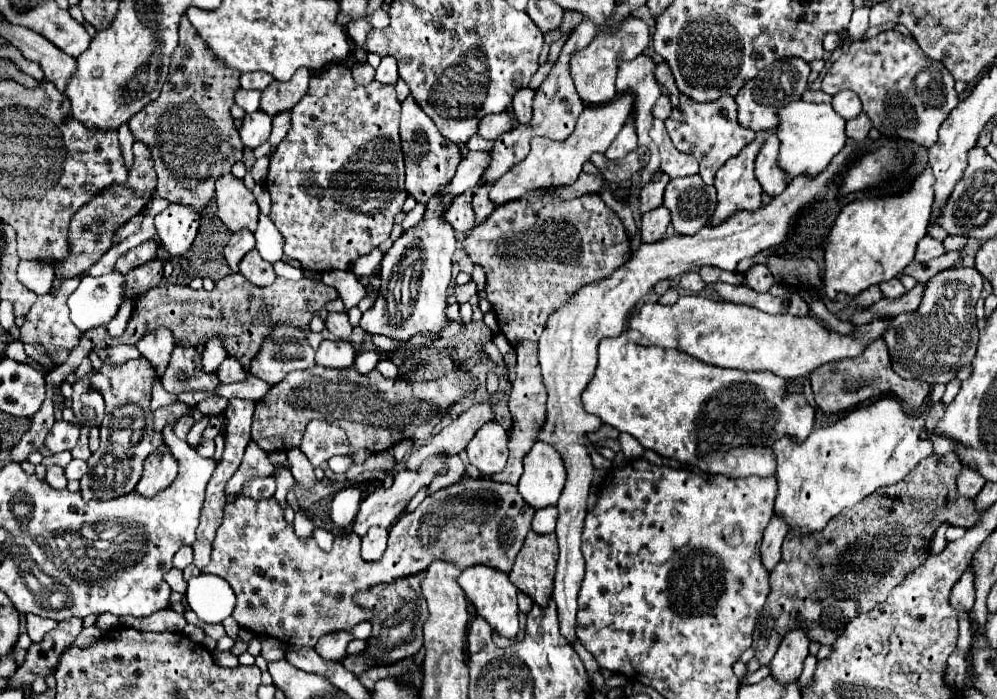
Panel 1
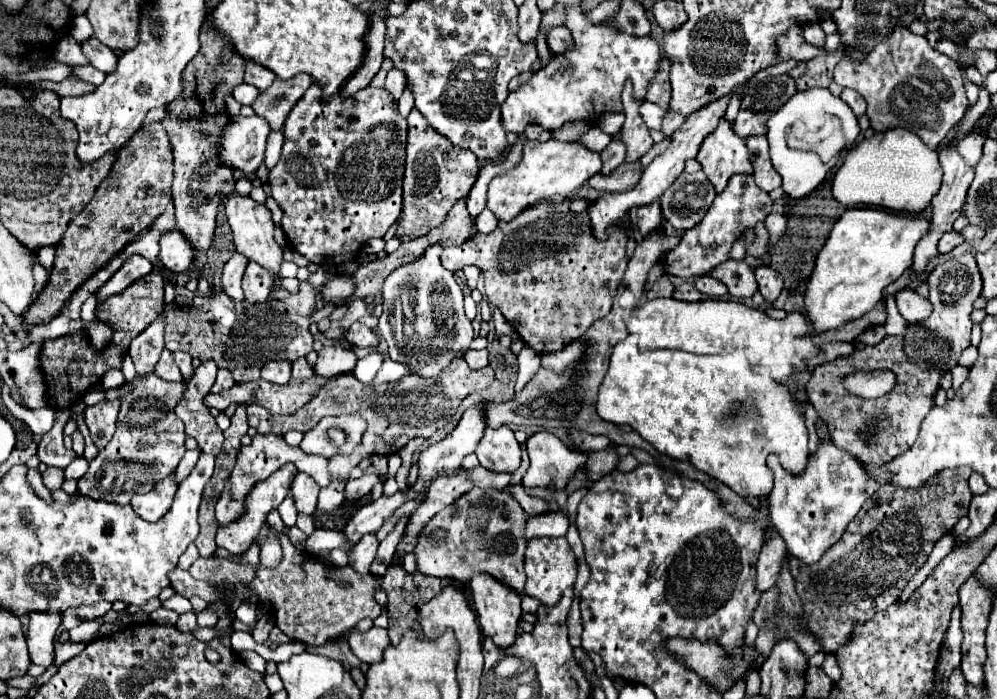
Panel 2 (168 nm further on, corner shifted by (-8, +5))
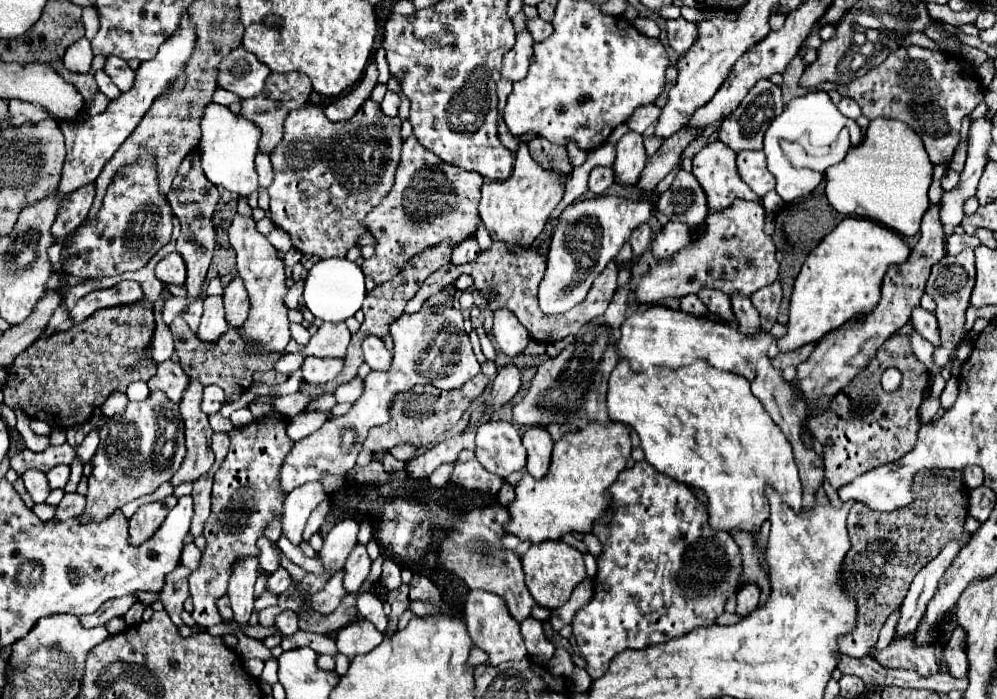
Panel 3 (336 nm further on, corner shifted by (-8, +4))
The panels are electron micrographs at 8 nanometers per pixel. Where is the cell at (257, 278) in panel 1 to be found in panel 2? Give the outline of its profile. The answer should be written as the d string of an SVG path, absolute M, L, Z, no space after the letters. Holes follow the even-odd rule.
M249 263L243 279L241 279L241 287L245 291L243 301L247 303L263 303L269 299L269 285L271 285L271 273L267 273L261 265L257 263Z

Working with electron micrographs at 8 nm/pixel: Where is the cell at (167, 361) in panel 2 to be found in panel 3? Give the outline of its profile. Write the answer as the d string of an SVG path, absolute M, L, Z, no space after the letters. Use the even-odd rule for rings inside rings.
M167 360L167 362L157 364L157 372L147 382L147 386L149 386L149 390L163 390L173 402L181 402L181 396L183 396L187 382L189 382L189 378L181 370L181 366Z

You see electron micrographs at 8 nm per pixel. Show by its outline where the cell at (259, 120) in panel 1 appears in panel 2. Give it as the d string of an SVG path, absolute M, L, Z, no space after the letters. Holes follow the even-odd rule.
M259 115L229 117L227 129L219 139L219 163L239 171L243 177L253 177L263 161L267 135L269 125Z

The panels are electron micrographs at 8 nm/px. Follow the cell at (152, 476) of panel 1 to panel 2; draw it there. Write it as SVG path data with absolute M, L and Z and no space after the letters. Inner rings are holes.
M169 475L165 481L155 485L149 493L133 495L131 507L145 521L159 521L169 511L175 491L177 491L177 485L173 481L173 475Z

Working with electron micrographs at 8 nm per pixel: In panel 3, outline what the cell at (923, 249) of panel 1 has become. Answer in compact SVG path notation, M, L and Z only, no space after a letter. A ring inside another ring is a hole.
M951 234L947 238L947 254L959 254L965 248L977 248L981 242L969 234Z

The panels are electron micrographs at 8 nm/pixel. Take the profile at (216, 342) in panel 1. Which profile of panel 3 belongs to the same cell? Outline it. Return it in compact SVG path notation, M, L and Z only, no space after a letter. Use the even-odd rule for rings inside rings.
M191 380L181 400L187 456L183 460L183 466L171 480L173 486L187 480L197 480L201 474L205 474L211 468L215 460L215 452L211 448L213 430L207 422L207 414L203 414L201 410L201 398L203 398L203 384L197 380Z

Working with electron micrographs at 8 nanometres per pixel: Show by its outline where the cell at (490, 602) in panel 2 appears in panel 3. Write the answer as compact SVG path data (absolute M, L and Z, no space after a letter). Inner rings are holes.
M471 590L469 598L465 602L465 622L467 622L469 636L473 638L473 642L479 648L483 648L489 654L489 662L493 666L507 662L507 660L525 658L527 648L521 638L521 632L519 632L519 622L509 614L505 598L501 598L497 594L489 594L485 590Z

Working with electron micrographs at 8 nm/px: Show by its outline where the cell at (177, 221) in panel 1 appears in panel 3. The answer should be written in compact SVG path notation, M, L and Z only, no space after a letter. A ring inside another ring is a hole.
M173 252L173 254L167 254L163 260L157 262L155 266L155 276L163 282L163 284L185 284L185 262L183 258Z

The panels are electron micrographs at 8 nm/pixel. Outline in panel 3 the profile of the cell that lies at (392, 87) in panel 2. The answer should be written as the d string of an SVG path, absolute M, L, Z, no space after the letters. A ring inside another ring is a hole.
M387 90L385 98L383 98L383 102L381 102L381 110L383 110L383 112L385 112L387 116L397 116L397 110L399 110L399 104L401 104L399 96L397 96L395 92Z

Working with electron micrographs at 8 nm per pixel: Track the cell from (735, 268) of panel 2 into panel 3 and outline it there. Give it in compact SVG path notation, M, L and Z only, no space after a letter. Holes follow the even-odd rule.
M731 294L731 306L733 306L733 314L735 314L737 322L739 322L739 328L743 332L759 328L759 314L757 314L755 306L751 304L749 296L745 296L745 294Z

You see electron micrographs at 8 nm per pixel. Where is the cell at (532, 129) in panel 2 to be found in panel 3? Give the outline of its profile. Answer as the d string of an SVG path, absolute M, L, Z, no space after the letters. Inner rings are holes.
M539 136L531 138L531 140L529 140L529 152L531 152L531 156L533 156L539 164L543 164L543 166L547 166L547 168L555 168L555 170L559 170L559 172L565 172L567 176L569 176L571 170L573 170L571 162L569 162L569 158L567 158L567 150L565 150L563 146L551 144L551 142L545 140L545 138L539 138Z

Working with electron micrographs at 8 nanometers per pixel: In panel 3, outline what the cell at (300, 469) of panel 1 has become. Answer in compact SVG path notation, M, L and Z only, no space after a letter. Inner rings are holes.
M307 482L291 490L283 500L283 532L293 544L303 540L303 530L309 514L325 498L325 490L319 482Z

